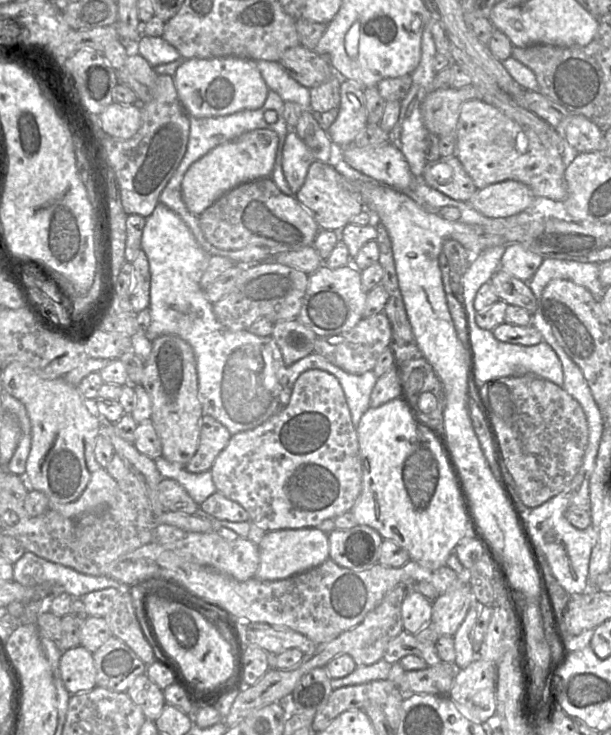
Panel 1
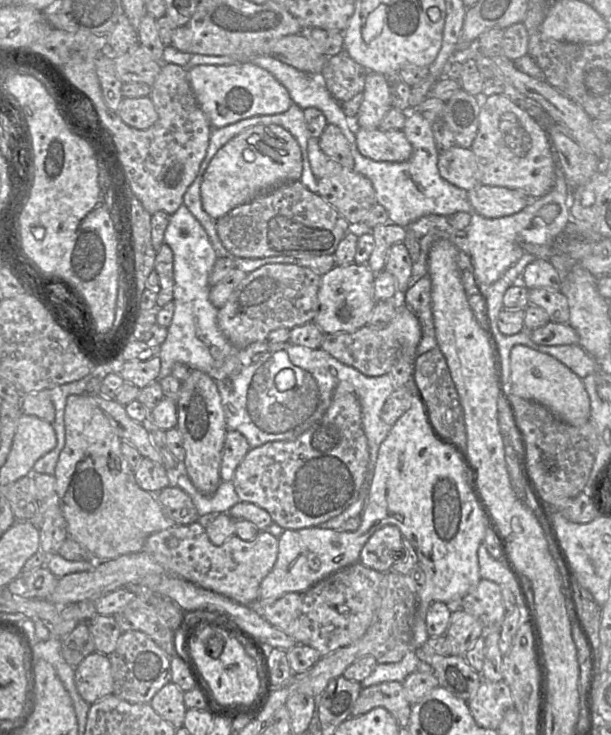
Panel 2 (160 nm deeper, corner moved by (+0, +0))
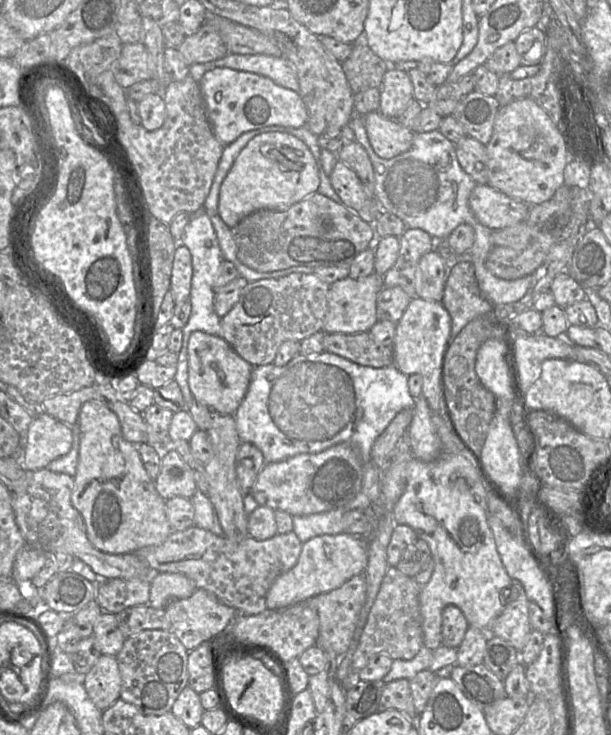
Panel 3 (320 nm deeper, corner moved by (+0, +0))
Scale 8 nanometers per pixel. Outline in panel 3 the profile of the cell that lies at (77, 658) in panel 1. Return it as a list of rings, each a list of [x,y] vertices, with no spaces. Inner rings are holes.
[[[101,654],[91,670],[82,677],[84,688],[102,711],[120,699],[121,675],[115,656]]]

